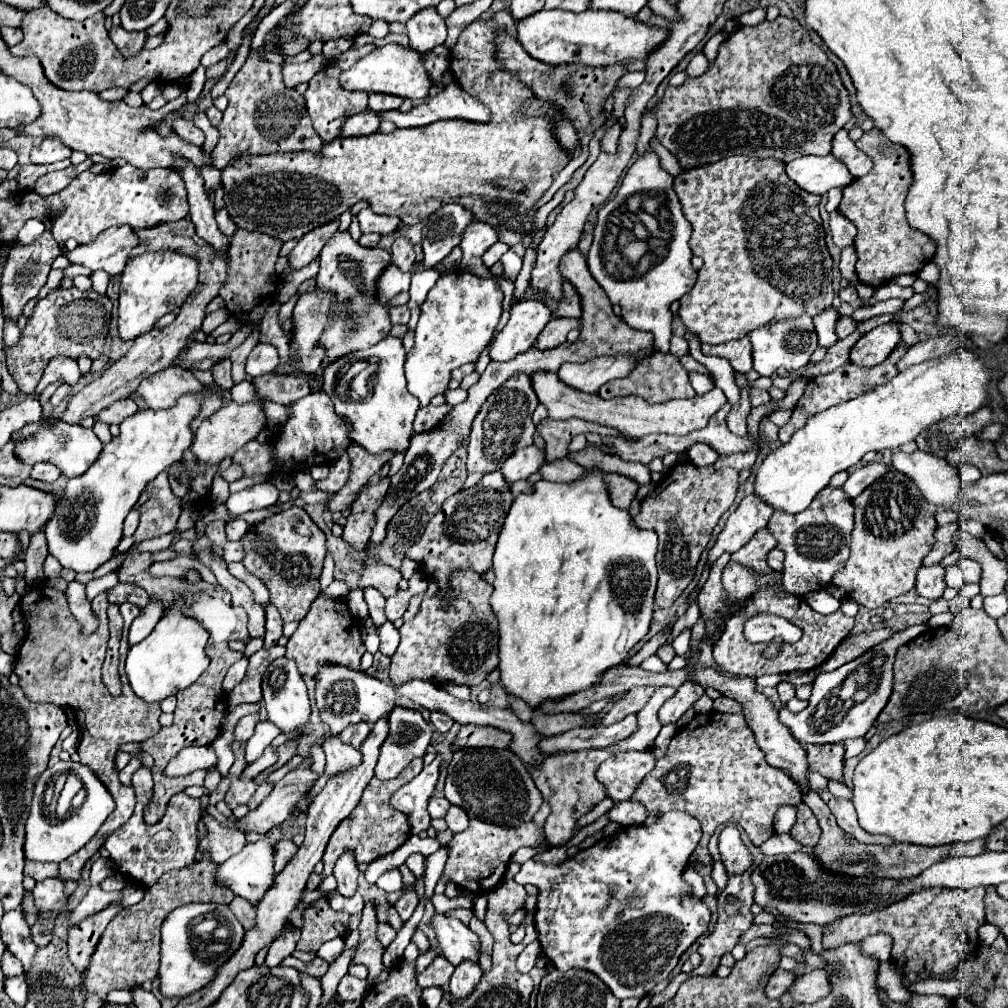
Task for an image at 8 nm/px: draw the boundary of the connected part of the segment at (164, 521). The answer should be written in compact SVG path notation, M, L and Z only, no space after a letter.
M159 474L157 480L149 482L145 486L145 492L149 494L149 500L139 508L141 520L139 528L133 534L135 540L157 538L161 534L173 532L177 528L177 518L181 512L179 498L171 492L167 474Z

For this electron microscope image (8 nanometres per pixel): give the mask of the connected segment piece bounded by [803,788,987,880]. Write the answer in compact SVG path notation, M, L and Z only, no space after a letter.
M805 790L803 792L803 802L813 810L813 814L819 820L819 826L823 830L819 844L815 846L815 854L821 860L821 864L825 864L825 868L833 868L833 872L845 872L847 876L857 876L857 874L865 874L865 876L881 876L881 878L913 878L919 876L925 868L945 860L945 858L955 858L955 856L977 856L981 852L985 852L985 838L973 840L973 842L965 842L965 844L947 844L947 846L917 846L917 844L903 844L903 842L895 842L891 846L871 846L871 844L861 844L855 838L849 838L835 822L829 806L821 800L821 796L815 790Z

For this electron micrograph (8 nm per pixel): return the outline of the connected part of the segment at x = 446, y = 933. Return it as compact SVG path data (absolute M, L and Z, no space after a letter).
M435 912L431 926L437 934L445 960L449 960L453 966L457 966L461 960L477 962L477 956L479 956L477 934L473 934L463 922L459 922L449 914Z

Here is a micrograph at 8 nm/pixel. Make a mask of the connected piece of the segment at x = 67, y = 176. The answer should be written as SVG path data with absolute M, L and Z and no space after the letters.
M89 158L85 160L85 162L81 162L81 164L71 164L69 168L65 168L65 170L59 170L59 172L53 172L53 174L45 174L45 176L41 176L39 180L37 180L37 184L35 184L35 190L37 192L41 192L41 196L49 196L49 194L53 194L53 192L59 192L59 190L63 190L77 174L81 174L83 170L87 170L89 168Z

